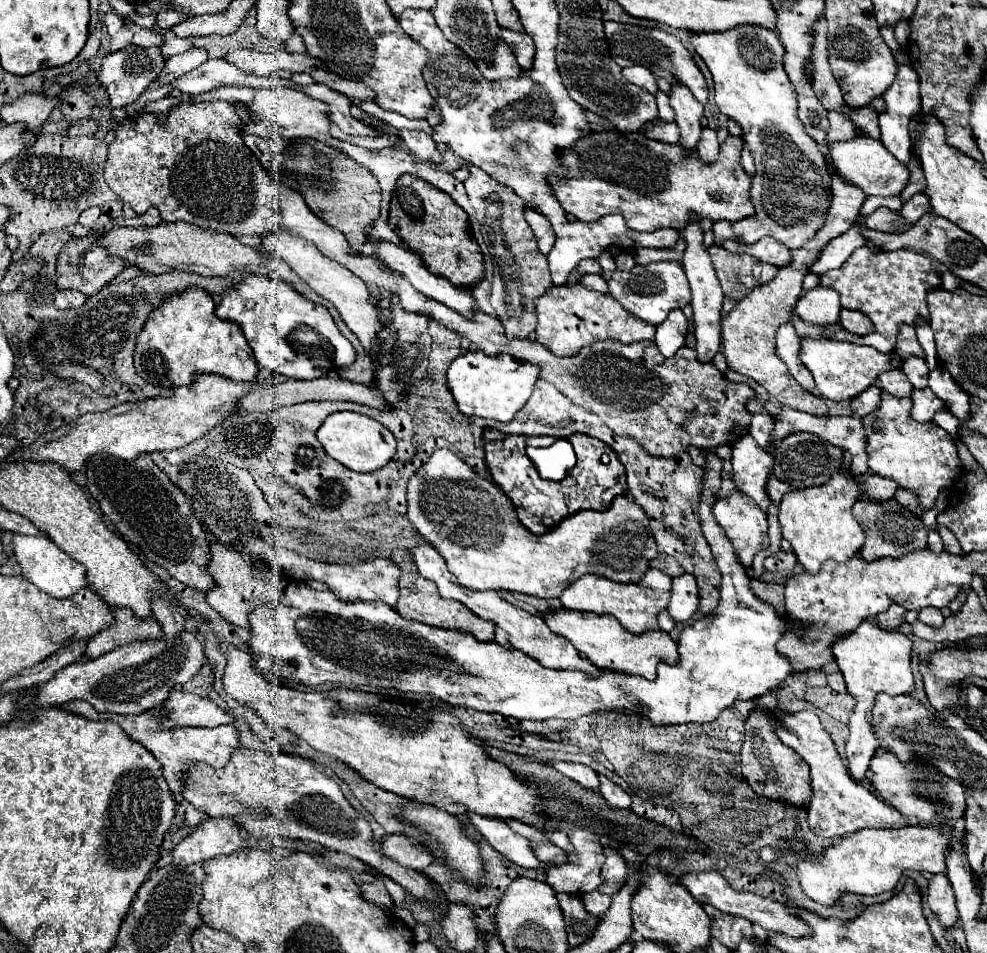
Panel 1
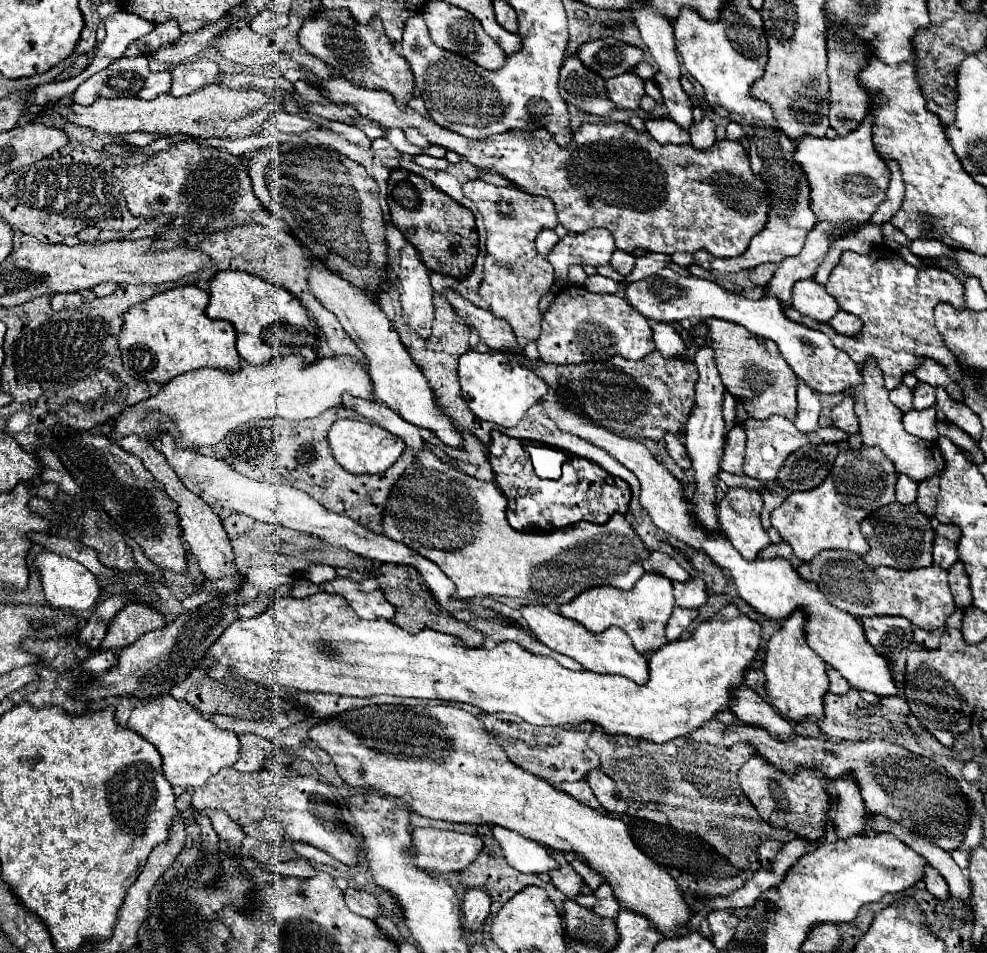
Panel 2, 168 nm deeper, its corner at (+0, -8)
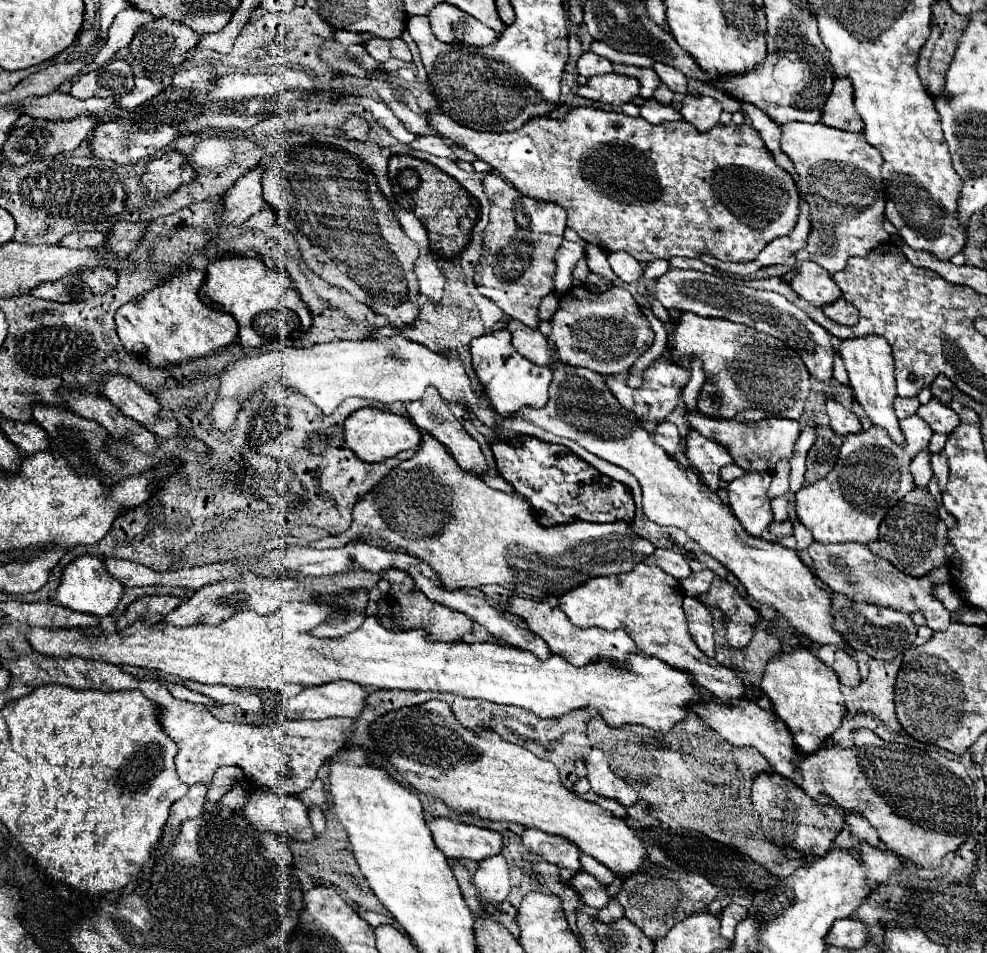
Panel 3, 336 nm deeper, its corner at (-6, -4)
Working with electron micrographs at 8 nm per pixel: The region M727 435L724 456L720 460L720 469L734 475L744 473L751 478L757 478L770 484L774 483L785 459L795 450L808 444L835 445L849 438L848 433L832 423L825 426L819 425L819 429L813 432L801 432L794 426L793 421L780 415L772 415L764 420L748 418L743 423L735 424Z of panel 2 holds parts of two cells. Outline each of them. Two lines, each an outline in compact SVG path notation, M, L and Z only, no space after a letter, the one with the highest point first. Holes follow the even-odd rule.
M772 415L764 420L751 417L743 421L743 425L747 436L743 473L751 476L751 478L757 478L770 484L774 483L780 468L784 465L785 459L795 450L799 450L799 448L808 444L835 445L849 438L848 433L832 425L832 423L825 426L819 425L819 429L813 432L801 432L794 426L793 421L780 415Z
M743 423L735 424L727 435L728 439L724 448L724 456L720 460L720 469L730 474L741 475L743 474L743 461L747 440Z

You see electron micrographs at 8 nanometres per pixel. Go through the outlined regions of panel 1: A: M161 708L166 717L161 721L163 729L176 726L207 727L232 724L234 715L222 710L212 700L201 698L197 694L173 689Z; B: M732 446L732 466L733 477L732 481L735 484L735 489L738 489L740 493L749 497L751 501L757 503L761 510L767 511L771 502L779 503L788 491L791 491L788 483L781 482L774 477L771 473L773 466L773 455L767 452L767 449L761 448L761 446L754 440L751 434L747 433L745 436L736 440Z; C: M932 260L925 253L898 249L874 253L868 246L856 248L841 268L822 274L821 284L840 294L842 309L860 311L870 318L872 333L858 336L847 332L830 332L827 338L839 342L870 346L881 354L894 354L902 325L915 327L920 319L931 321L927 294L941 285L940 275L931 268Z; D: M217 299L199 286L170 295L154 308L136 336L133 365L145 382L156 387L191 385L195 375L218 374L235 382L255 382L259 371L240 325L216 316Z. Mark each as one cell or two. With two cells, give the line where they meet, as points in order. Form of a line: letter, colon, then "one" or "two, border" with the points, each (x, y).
A: one
B: two, border (771, 474), (766, 480), (766, 493), (771, 501)
C: one
D: one

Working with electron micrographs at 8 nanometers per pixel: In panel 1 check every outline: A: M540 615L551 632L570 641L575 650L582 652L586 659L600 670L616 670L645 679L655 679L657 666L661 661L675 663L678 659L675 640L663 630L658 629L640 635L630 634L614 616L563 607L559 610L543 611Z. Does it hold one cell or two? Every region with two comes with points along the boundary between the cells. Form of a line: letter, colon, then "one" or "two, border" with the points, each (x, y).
A: one

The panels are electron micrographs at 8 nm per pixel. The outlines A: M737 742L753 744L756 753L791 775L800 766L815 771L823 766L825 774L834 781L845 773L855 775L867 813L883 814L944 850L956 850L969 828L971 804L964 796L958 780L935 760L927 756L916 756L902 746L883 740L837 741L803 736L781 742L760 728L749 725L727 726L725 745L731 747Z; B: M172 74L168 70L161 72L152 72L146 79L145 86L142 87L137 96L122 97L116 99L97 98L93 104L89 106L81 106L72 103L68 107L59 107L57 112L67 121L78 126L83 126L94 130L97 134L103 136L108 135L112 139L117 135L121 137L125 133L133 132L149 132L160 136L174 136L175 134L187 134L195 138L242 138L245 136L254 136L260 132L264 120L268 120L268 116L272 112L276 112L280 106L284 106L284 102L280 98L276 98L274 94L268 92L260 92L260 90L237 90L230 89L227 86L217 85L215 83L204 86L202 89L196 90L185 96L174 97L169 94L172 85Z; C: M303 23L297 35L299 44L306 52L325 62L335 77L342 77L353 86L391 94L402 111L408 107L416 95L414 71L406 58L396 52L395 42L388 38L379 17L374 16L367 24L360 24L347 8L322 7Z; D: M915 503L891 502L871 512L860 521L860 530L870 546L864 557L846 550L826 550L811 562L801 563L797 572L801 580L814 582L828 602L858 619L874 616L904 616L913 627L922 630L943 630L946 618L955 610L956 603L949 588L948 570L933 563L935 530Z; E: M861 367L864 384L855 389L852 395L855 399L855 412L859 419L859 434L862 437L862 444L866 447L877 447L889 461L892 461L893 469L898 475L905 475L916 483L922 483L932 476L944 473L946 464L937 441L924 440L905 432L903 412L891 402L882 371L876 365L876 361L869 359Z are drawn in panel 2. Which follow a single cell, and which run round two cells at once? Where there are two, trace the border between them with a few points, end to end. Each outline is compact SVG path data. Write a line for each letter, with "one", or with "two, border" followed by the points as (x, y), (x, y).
A: one
B: two, border (168, 93), (159, 93), (151, 99), (137, 96)
C: one
D: two, border (863, 557), (862, 559), (870, 567), (886, 565), (904, 569), (922, 567), (933, 563)
E: one

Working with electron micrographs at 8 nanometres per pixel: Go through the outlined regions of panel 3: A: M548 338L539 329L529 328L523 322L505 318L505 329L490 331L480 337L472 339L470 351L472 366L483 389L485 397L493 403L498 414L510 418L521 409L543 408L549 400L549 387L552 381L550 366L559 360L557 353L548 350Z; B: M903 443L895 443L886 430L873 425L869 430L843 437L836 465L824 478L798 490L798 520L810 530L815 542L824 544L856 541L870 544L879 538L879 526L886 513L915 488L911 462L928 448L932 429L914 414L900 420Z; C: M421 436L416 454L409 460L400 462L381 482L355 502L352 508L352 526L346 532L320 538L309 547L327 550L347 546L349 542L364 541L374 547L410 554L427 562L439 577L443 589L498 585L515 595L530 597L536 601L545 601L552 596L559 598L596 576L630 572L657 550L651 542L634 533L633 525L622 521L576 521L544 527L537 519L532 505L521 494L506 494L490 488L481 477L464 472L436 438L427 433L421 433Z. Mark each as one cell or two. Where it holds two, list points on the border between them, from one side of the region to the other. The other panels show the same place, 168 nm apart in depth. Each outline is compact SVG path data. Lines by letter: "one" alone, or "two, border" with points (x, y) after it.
A: two, border (505, 329), (512, 335), (512, 344), (523, 355), (536, 363), (545, 364), (549, 367)
B: one
C: one

